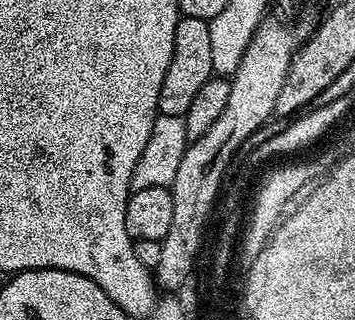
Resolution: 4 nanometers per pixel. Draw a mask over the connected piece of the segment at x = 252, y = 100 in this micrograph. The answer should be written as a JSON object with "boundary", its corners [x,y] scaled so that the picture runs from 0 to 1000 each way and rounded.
{"boundary":[[[749,56],[727,81],[715,119],[704,119],[704,144],[693,144],[693,169],[682,169],[682,194],[670,200],[670,219],[651,238],[648,319],[637,319],[637,344],[614,356],[614,381],[569,419],[569,431],[538,441],[513,481],[513,509],[501,519],[501,544],[490,556],[482,581],[485,616],[490,619],[490,672],[479,691],[479,722],[468,728],[468,744],[451,753],[456,769],[456,806],[445,831],[434,841],[434,872],[442,903],[462,919],[490,919],[504,900],[521,897],[541,863],[541,847],[552,838],[552,809],[563,800],[563,772],[575,763],[575,709],[586,700],[586,684],[600,684],[603,653],[623,622],[625,591],[634,584],[631,547],[642,538],[642,509],[654,500],[654,484],[752,381],[769,372],[783,294],[794,284],[794,266],[806,256],[806,231],[817,219],[823,188],[839,159],[839,122],[834,100],[823,88],[808,88],[800,75],[766,56]]]}

